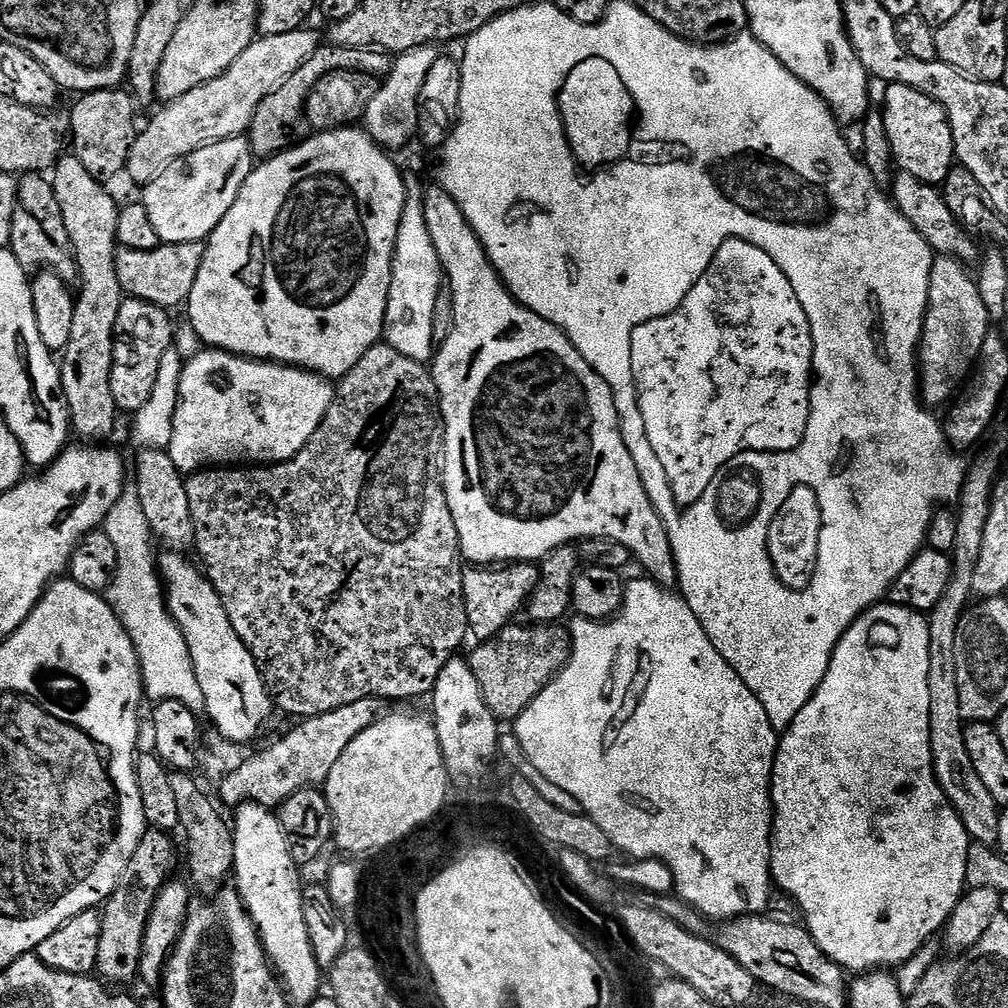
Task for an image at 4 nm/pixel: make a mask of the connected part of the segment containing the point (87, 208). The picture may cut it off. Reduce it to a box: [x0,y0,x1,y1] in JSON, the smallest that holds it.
[50,154,126,442]

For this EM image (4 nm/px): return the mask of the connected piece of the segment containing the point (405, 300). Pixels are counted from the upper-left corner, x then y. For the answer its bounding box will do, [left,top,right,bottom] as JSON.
[383,214,442,365]

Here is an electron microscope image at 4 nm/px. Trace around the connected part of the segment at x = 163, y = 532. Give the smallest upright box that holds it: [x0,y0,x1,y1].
[134,448,195,554]

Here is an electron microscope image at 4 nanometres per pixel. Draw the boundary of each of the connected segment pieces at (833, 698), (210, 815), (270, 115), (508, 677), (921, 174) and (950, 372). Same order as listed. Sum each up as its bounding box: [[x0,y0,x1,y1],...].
[[770,602,970,974],[170,772,234,890],[246,46,393,161],[467,623,572,722],[882,84,954,185],[918,256,992,408]]

